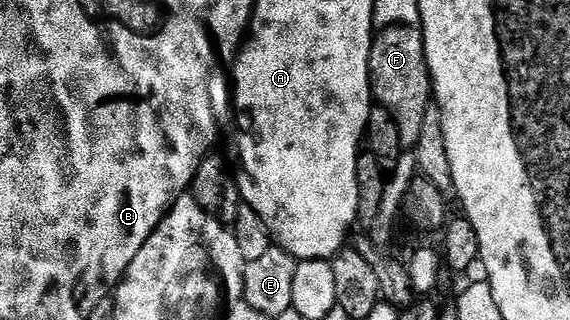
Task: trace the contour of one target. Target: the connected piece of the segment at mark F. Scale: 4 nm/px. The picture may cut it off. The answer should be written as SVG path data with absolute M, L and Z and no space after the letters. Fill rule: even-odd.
M418 26L384 27L374 36L371 44L371 93L374 102L389 109L393 121L397 121L404 148L418 148L419 138L425 129L425 115L433 105L431 70L427 67L427 44L424 43L423 32Z

